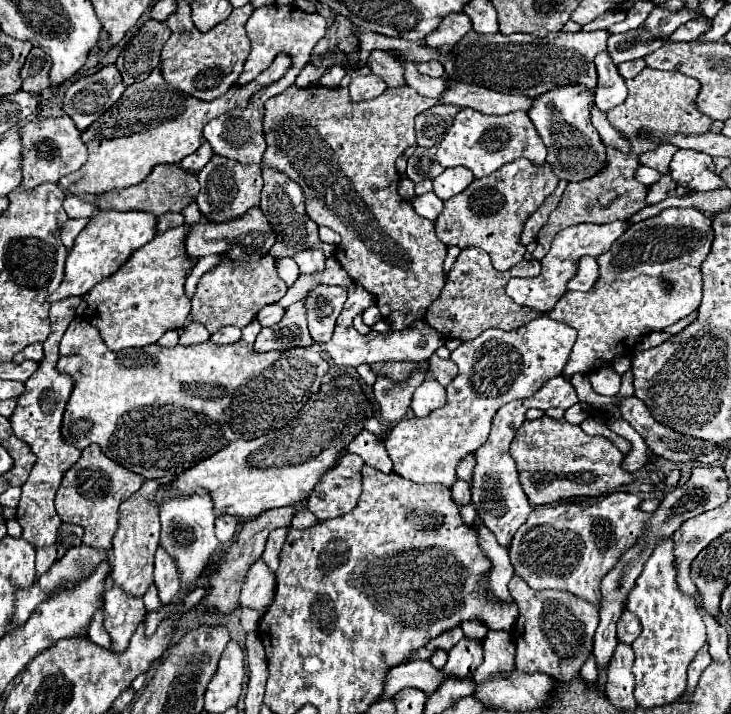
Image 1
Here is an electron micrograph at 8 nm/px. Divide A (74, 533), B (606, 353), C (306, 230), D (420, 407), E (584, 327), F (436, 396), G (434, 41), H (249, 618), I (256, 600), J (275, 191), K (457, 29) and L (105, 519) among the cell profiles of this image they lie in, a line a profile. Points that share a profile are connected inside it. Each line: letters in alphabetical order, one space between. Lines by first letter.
A
B E
C J
D F
G K
H
I
L

